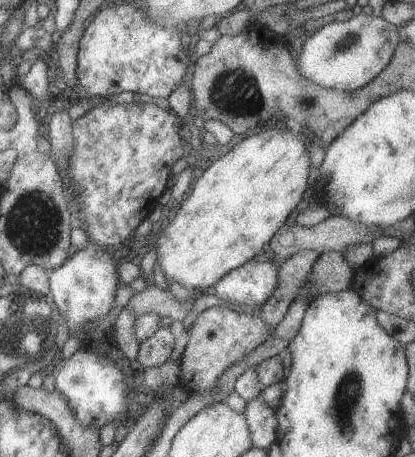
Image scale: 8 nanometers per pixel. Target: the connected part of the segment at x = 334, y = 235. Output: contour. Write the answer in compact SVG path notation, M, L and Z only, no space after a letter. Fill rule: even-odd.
M335 215L320 223L310 225L296 224L292 227L285 224L273 235L269 246L271 254L274 255L272 262L280 267L290 256L301 251L317 251L319 254L327 251L339 251L341 253L348 246L372 243L375 238L377 238L375 226L366 225L345 215Z

